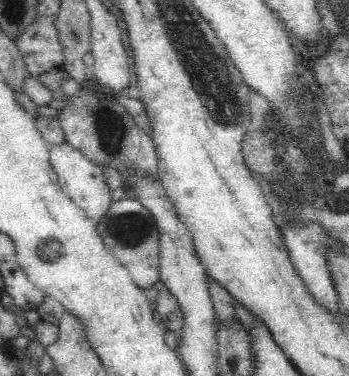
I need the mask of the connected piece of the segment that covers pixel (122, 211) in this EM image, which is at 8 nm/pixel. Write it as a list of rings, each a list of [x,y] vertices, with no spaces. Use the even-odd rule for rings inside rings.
[[[123,196],[112,202],[108,212],[95,225],[106,250],[116,257],[142,290],[152,287],[159,280],[160,233],[151,212],[136,198]]]

